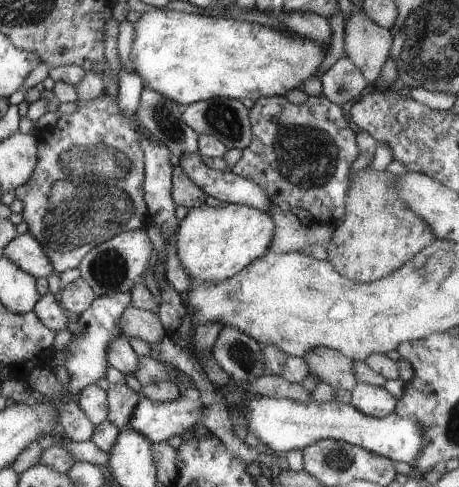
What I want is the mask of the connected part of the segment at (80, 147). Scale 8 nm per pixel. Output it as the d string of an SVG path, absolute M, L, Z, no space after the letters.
M108 95L102 98L102 100L100 98L92 99L91 101L78 100L78 110L72 114L63 113L56 124L48 125L47 127L40 128L38 132L34 132L35 139L37 140L38 160L35 162L35 167L30 178L25 183L22 183L22 186L16 188L15 195L18 200L23 202L22 216L24 222L28 224L28 232L34 235L34 238L41 243L45 255L52 260L53 271L58 275L61 275L66 268L76 269L76 266L78 266L78 262L74 262L74 258L66 258L66 254L70 254L70 250L78 250L78 246L80 246L80 250L88 252L88 250L92 250L95 246L111 239L117 234L129 230L146 229L148 226L150 216L147 211L143 189L145 179L145 154L139 143L139 134L138 126L134 125L131 119L117 107L116 97L110 97Z

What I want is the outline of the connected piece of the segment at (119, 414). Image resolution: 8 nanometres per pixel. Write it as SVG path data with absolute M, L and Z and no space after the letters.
M112 383L107 390L107 407L109 408L107 420L120 430L128 427L135 406L143 397L126 383Z

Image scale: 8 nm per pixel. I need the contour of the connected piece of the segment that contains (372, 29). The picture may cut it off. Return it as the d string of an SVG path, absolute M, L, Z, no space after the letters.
M352 5L344 25L343 56L350 59L368 84L380 76L381 68L391 56L393 36L390 29L368 18L363 7Z

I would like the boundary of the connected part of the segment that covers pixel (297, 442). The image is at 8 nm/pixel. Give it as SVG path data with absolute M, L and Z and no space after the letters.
M257 397L246 406L249 432L258 436L261 445L279 454L294 449L302 450L306 445L322 439L332 439L362 447L393 461L406 462L413 468L423 447L423 424L420 425L415 418L402 418L392 413L377 419L336 400L299 403L290 399Z

